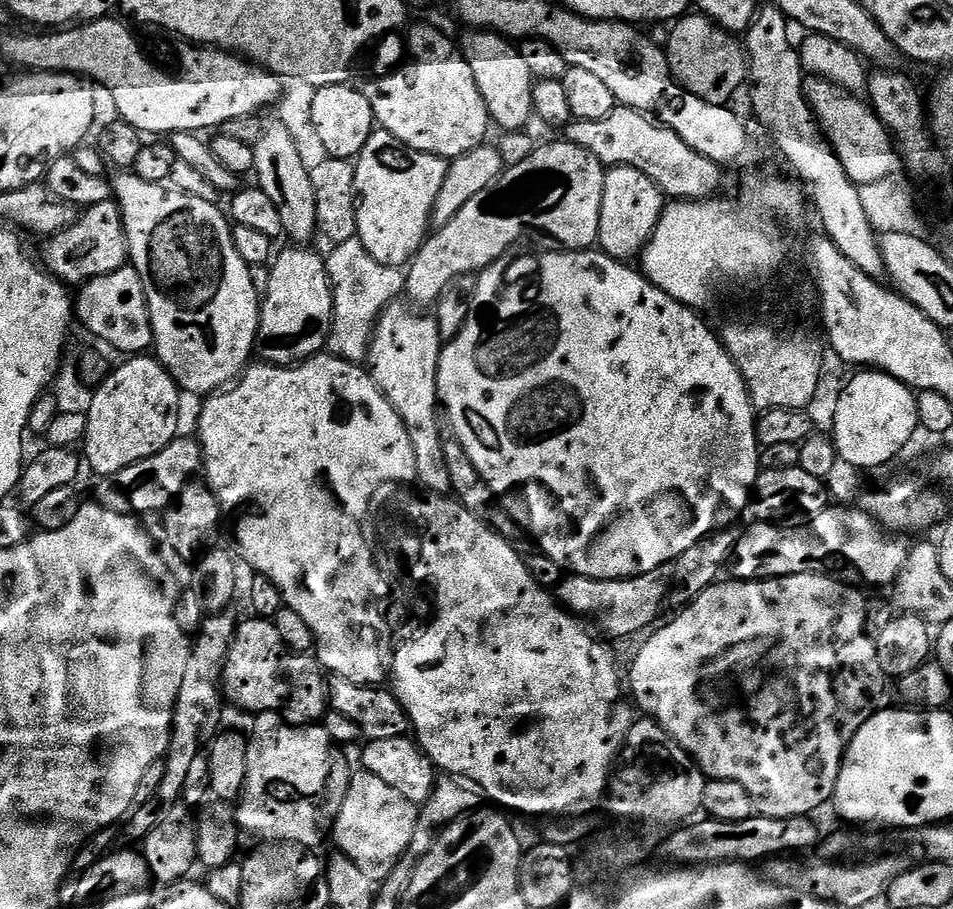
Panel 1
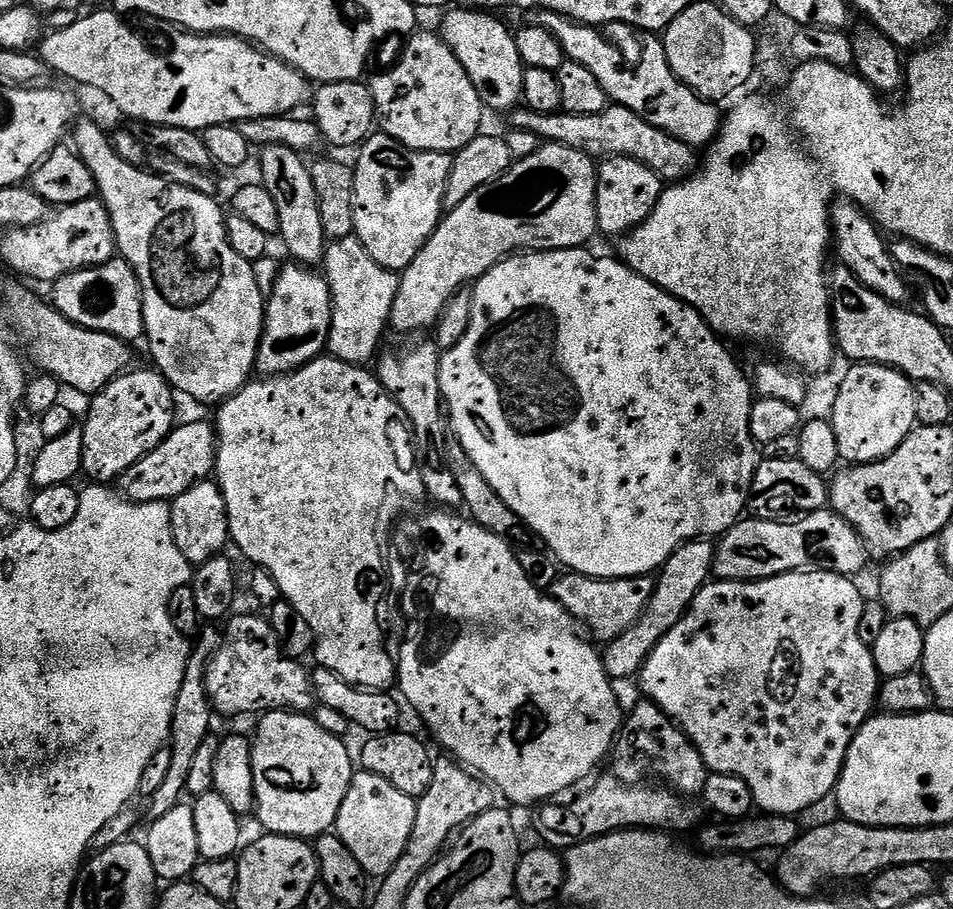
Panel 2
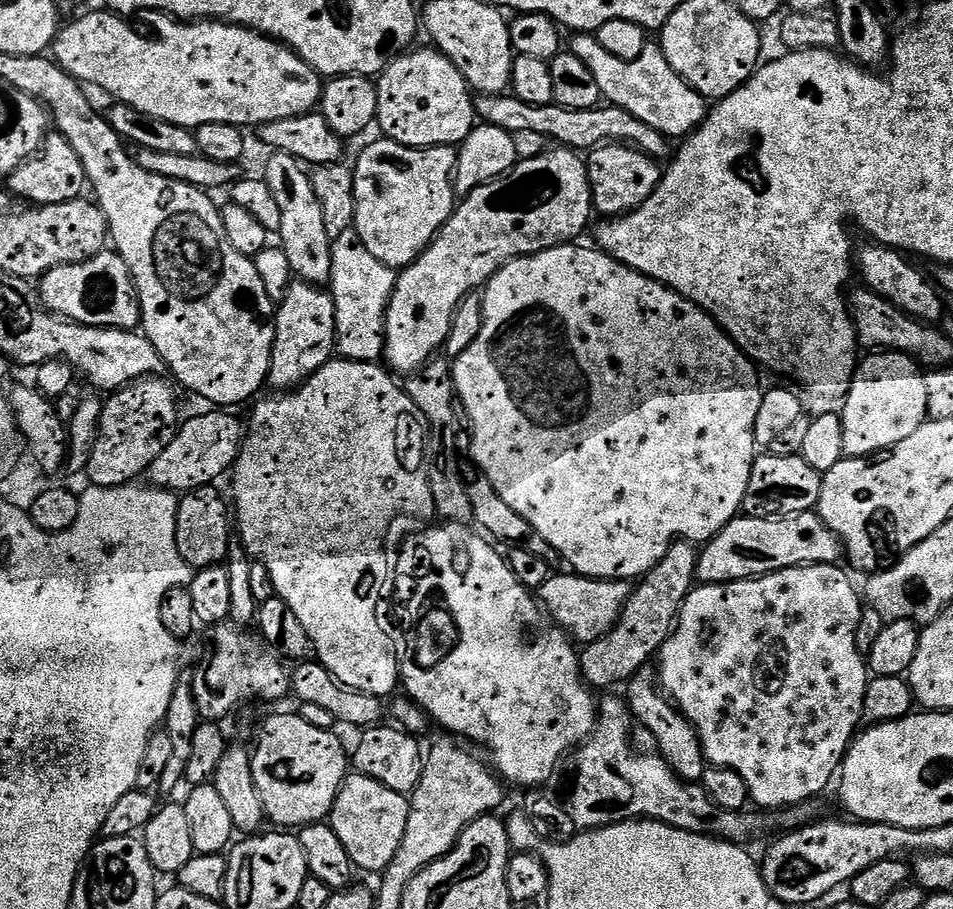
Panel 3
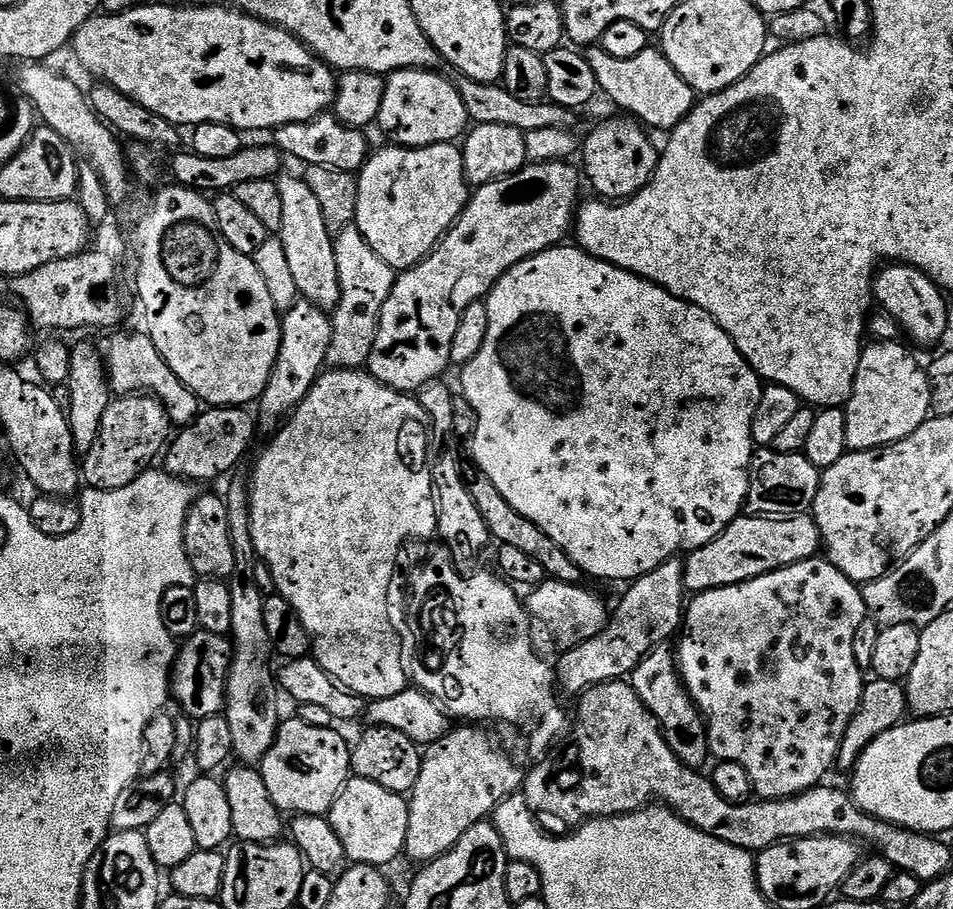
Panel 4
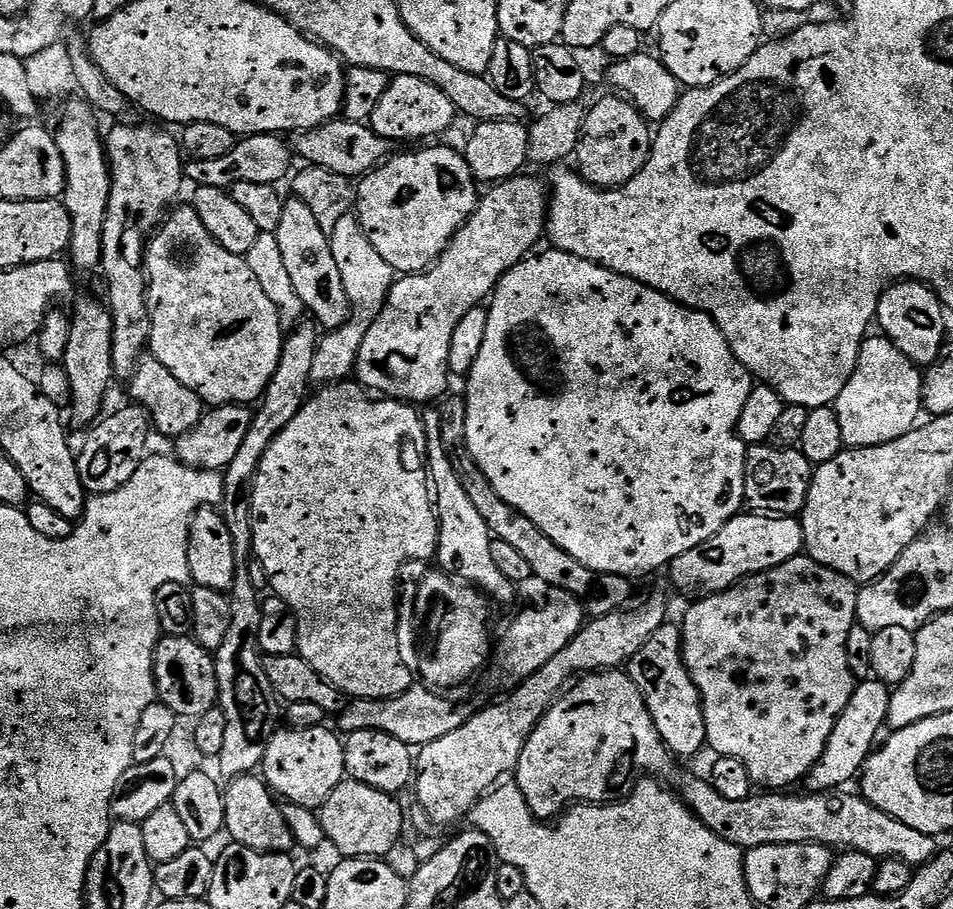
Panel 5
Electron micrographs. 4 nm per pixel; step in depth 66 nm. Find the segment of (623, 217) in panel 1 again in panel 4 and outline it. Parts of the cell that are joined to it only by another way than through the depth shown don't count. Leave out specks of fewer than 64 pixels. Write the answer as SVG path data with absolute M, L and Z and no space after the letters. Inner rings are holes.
M635 119L608 120L601 128L596 128L585 140L578 152L578 159L584 163L582 176L593 188L597 197L608 202L629 200L637 196L652 180L656 163L660 161L658 148L652 145L649 133Z

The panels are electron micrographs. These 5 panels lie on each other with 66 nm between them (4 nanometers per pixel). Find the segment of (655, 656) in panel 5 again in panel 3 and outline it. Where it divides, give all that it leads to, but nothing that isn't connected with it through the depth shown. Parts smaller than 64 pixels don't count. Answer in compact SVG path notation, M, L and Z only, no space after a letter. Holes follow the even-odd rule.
M648 666L633 676L626 688L628 689L628 696L626 695L628 711L632 713L632 719L639 727L641 724L642 727L648 728L649 734L656 739L655 747L659 755L664 757L667 764L683 780L703 781L706 761L700 745L700 735L696 733L694 725L680 713L675 703L657 687L657 680L657 673Z

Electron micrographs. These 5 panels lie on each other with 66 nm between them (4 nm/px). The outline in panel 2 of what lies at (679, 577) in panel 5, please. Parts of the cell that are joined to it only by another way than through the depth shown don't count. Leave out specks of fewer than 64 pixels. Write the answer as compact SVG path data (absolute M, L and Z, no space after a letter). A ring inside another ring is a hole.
M823 507L787 522L755 518L737 520L715 545L712 571L716 580L765 580L807 568L856 578L867 566L868 556L870 552L863 538L836 512Z

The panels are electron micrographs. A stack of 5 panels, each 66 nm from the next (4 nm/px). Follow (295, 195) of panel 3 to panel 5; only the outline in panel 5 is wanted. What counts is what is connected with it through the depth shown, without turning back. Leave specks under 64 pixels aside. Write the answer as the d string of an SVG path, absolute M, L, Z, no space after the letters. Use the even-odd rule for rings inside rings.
M295 198L285 199L282 222L278 222L275 236L279 249L282 250L283 263L286 265L287 273L290 274L295 293L302 300L305 313L309 317L312 315L311 319L321 329L342 327L348 320L352 304L346 298L346 286L342 286L338 262L334 262L329 233L324 232L322 226L318 226L310 206Z

